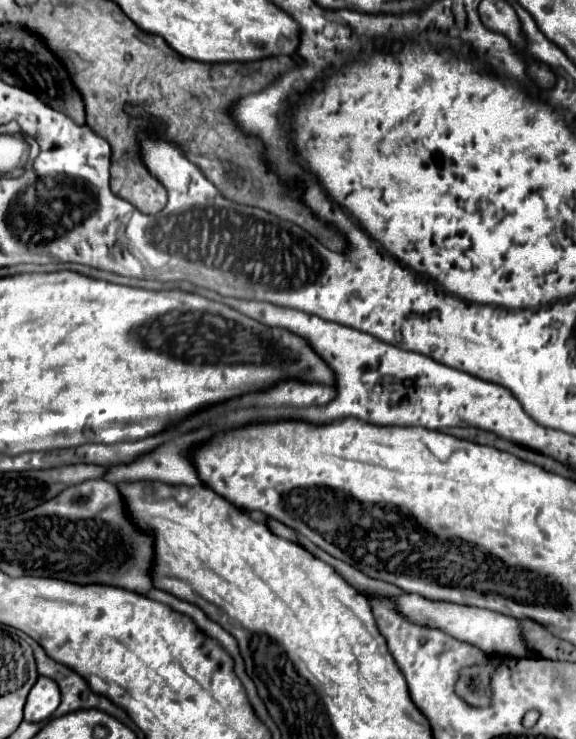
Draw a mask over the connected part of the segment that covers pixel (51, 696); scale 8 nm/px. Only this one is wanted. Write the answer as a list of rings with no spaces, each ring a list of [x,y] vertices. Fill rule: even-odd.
[[[40,677],[28,695],[24,707],[24,719],[44,721],[58,709],[58,703],[60,703],[58,685],[50,677]]]

